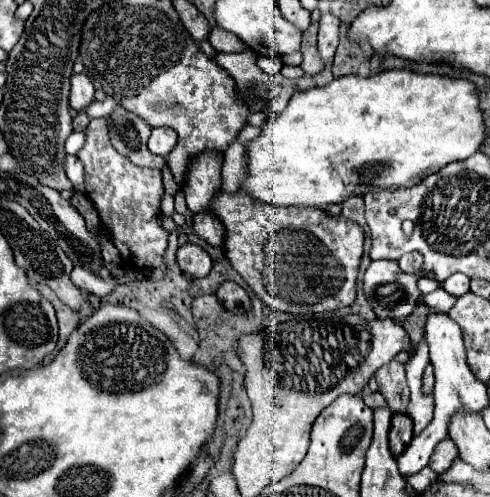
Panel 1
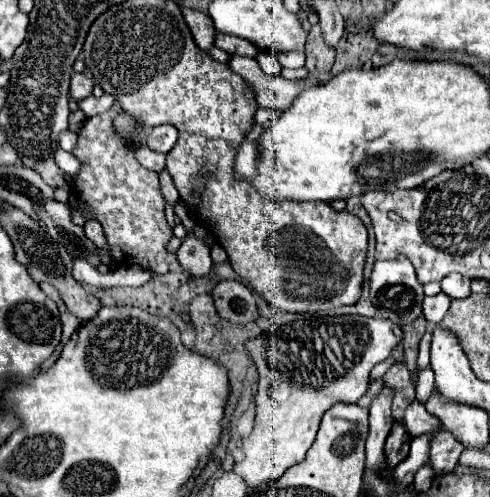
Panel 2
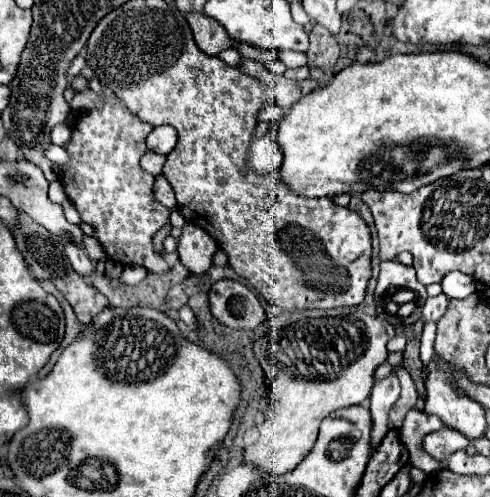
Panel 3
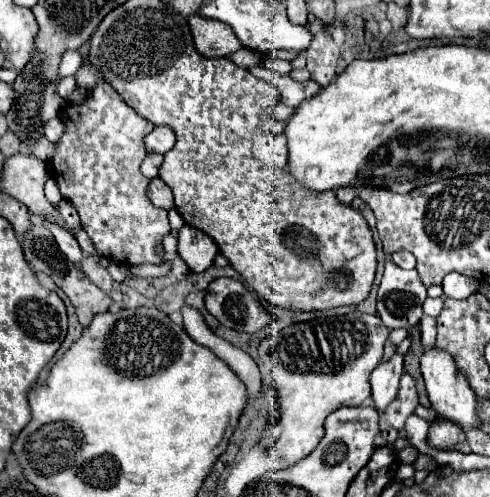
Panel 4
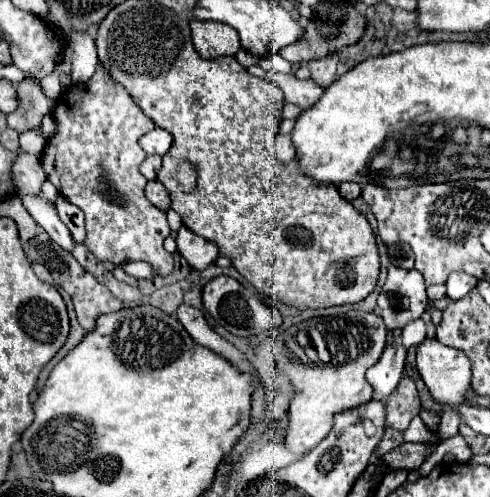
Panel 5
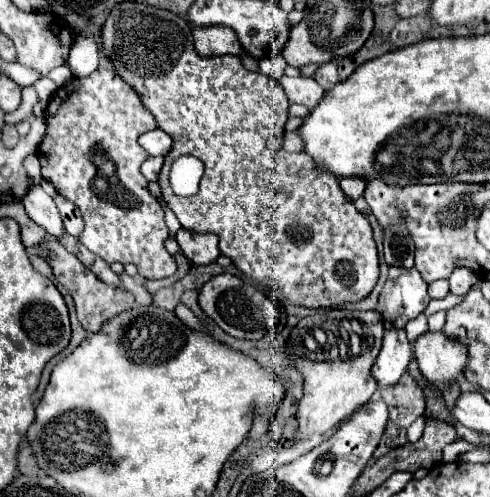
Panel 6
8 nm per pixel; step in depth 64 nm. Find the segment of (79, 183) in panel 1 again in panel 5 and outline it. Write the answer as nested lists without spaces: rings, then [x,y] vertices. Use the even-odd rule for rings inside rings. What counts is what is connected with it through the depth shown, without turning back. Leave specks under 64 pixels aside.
[[[30,130],[19,134],[19,143],[22,148],[26,148],[28,152],[32,152],[36,156],[40,156],[46,148],[46,138],[40,134],[32,134]]]

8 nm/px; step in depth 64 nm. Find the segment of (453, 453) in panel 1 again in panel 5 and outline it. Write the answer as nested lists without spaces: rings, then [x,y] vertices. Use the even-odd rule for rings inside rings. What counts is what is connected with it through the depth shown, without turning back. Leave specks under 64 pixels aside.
[[[444,408],[442,412],[442,420],[440,420],[440,436],[442,438],[450,438],[458,434],[458,424],[460,424],[460,416],[456,414],[454,408]]]

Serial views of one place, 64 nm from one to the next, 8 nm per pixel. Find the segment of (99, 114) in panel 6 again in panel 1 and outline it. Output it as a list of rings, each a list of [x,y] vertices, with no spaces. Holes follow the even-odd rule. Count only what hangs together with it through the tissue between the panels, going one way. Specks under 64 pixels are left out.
[[[108,118],[90,120],[84,134],[86,142],[76,156],[84,164],[86,196],[96,206],[102,226],[120,252],[122,264],[144,270],[166,270],[164,254],[168,248],[170,232],[162,226],[160,220],[160,202],[164,196],[160,170],[134,166],[124,154],[116,152],[108,136]]]

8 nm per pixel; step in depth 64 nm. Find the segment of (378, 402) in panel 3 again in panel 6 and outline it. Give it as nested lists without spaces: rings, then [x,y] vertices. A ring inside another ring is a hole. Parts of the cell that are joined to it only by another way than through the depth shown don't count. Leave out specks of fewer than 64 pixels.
[[[388,326],[384,334],[382,350],[372,366],[372,374],[376,376],[378,386],[386,388],[396,384],[396,380],[400,380],[400,376],[406,372],[412,358],[414,358],[412,344],[406,338],[406,330]]]

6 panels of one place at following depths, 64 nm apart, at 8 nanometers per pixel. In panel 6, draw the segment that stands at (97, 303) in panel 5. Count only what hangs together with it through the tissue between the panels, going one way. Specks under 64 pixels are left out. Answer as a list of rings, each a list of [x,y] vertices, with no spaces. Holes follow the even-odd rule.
[[[46,240],[42,242],[36,252],[48,260],[48,264],[54,270],[54,276],[58,278],[58,282],[72,294],[74,304],[76,304],[76,312],[78,312],[78,320],[82,324],[82,328],[86,332],[100,332],[102,324],[106,324],[108,320],[112,320],[116,314],[134,308],[134,294],[124,290],[124,288],[114,288],[108,286],[106,282],[98,280],[96,274],[86,268],[74,254],[66,252],[66,248],[62,248],[56,240]]]

